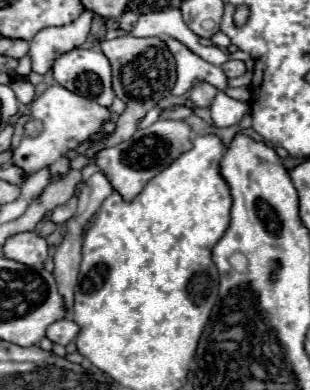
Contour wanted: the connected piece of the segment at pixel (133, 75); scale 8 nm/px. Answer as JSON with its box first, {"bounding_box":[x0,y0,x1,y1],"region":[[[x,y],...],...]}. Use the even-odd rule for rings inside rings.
{"bounding_box":[86,37,176,157],"region":[[[118,37],[118,39],[110,39],[110,41],[102,41],[100,43],[102,53],[108,57],[110,65],[112,65],[112,87],[114,93],[126,101],[126,111],[120,115],[118,123],[116,123],[116,131],[112,137],[108,137],[106,141],[100,141],[96,145],[92,145],[86,151],[86,157],[92,157],[94,153],[98,153],[104,147],[112,147],[118,145],[120,141],[130,139],[136,129],[138,129],[138,121],[146,115],[146,111],[150,111],[152,107],[158,105],[158,101],[162,101],[164,97],[170,95],[170,87],[176,81],[176,67],[174,67],[174,57],[168,51],[166,43],[160,41],[158,37],[146,37],[146,39],[138,39],[138,37]]]}

